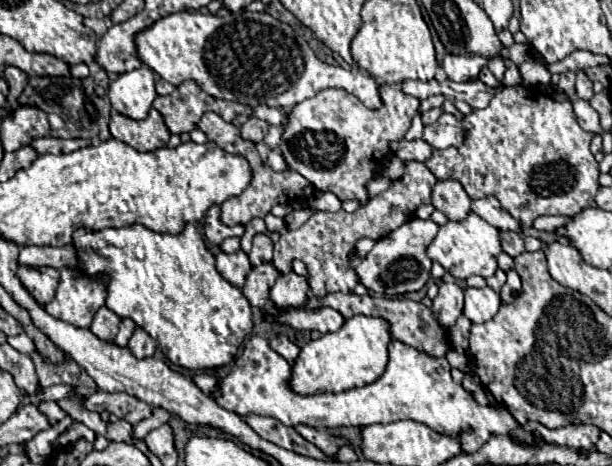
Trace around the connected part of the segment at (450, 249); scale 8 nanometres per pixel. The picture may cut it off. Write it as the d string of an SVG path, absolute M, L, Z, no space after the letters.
M473 212L461 222L449 220L447 224L443 224L439 228L439 234L427 246L427 256L439 262L455 278L469 278L471 274L479 274L483 278L493 276L497 270L499 252L501 252L499 230L495 226L489 226L489 222L485 222L479 214L473 214Z

